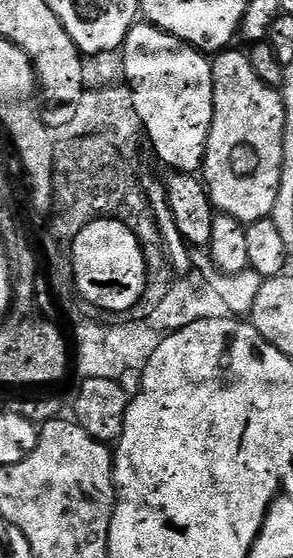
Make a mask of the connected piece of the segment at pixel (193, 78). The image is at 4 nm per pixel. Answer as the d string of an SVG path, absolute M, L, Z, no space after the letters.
M147 21L130 29L122 48L128 88L138 109L143 134L173 172L196 173L204 166L210 125L214 121L214 85L209 56Z

